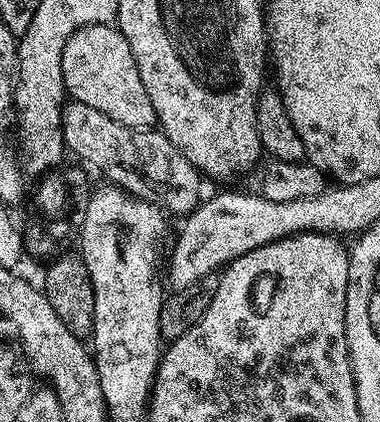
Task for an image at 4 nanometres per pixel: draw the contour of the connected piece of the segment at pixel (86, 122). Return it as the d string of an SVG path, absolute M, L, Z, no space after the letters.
M70 100L61 110L61 118L66 150L74 153L78 162L94 165L106 182L116 183L125 192L152 201L170 214L188 215L201 204L202 174L156 128L132 129L120 125L111 115L103 115L103 111L95 111L95 107L75 100Z

